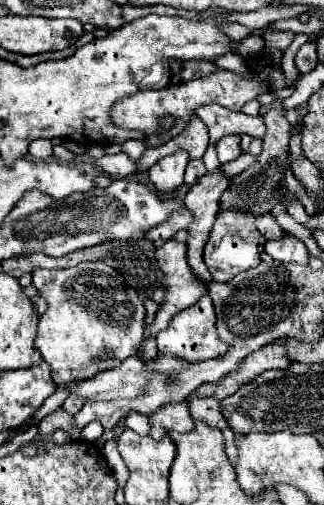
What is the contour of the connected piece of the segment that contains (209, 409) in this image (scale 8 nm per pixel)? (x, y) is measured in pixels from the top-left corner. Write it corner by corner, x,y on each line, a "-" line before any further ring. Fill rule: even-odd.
195,393
189,396
189,409
191,409
191,417
197,419
197,421
203,421
211,427
219,427
223,431
223,437
225,437
225,453
229,457
229,461
233,463
237,459
237,449
233,445
233,431
231,427
225,423
227,419
223,417
221,413
221,403
211,395
211,397
198,397

